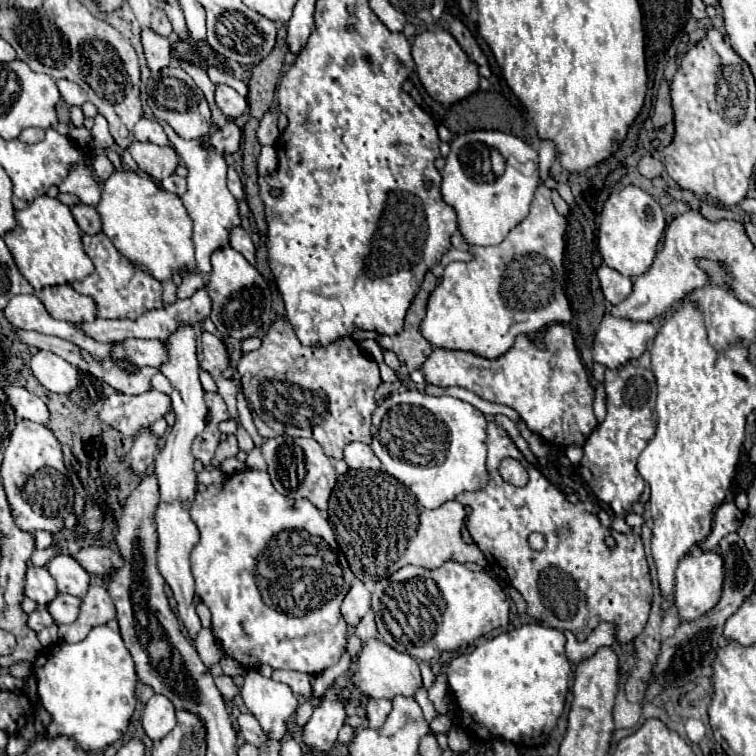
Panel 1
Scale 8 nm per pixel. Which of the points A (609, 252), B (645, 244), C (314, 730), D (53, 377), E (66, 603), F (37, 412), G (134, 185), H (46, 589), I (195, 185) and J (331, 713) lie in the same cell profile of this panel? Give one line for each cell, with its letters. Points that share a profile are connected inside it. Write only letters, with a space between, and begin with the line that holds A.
A B
C J
D
E
F
G
H
I

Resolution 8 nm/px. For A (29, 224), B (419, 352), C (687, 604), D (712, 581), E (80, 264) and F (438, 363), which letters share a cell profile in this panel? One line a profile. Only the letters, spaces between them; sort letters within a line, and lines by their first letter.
A E
B
C D
F

